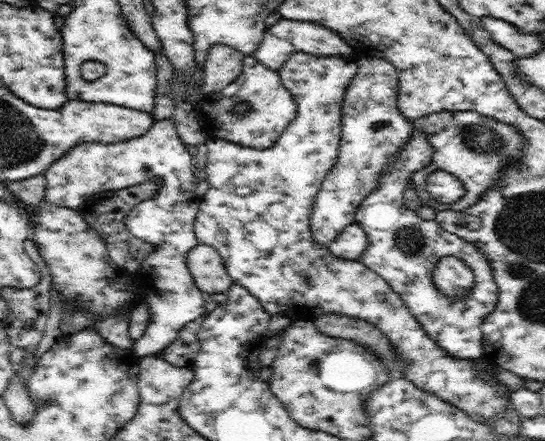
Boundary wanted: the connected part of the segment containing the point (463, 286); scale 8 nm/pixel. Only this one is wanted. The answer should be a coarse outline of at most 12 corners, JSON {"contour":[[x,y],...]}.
{"contour":[[444,256],[433,281],[456,300],[468,296],[475,276],[464,261]]}

